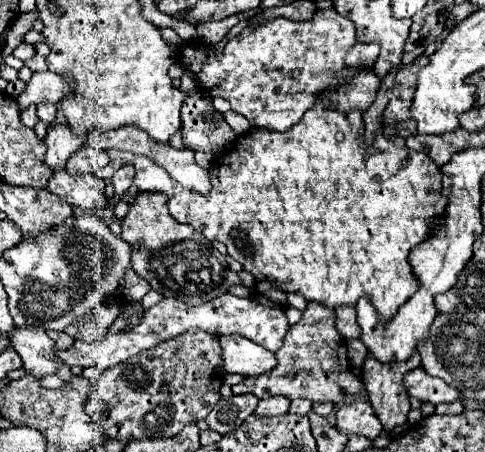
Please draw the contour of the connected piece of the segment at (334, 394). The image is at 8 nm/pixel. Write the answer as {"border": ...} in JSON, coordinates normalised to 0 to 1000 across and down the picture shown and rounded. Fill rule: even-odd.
{"border":[[[637,668],[625,704],[600,721],[584,774],[571,779],[571,810],[538,832],[513,832],[489,854],[480,854],[480,872],[526,872],[530,881],[555,876],[588,876],[596,885],[633,881],[641,889],[703,889],[720,872],[740,872],[748,863],[744,832],[732,832],[720,819],[715,765],[691,726],[691,686],[670,681],[670,673]]]}

